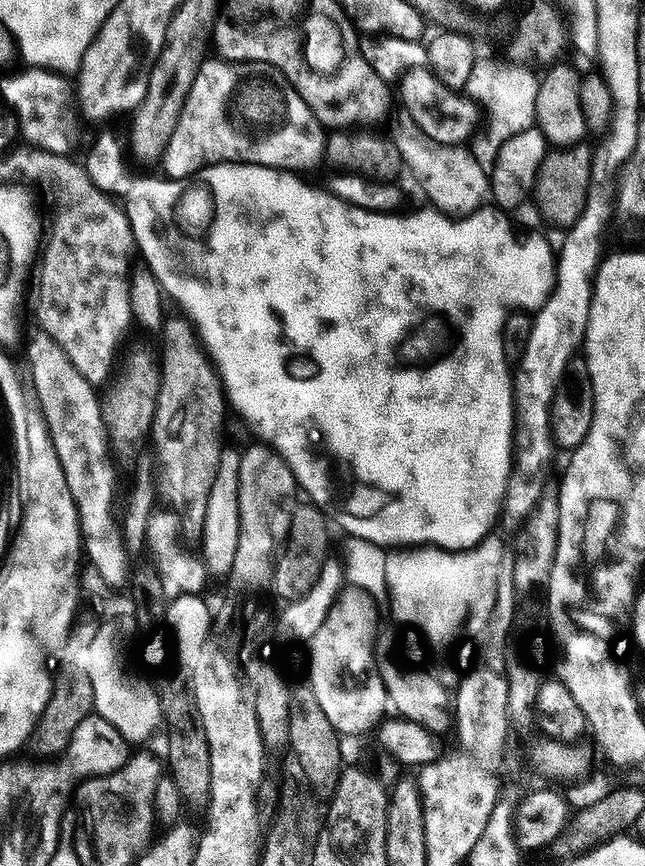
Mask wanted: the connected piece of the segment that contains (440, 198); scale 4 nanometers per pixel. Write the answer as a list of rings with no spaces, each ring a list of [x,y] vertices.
[[[401,115],[400,133],[394,136],[398,154],[402,154],[405,169],[420,183],[422,191],[428,195],[433,209],[449,218],[471,216],[489,199],[490,176],[485,165],[472,156],[467,147],[459,144],[439,144],[416,125],[414,118]]]

